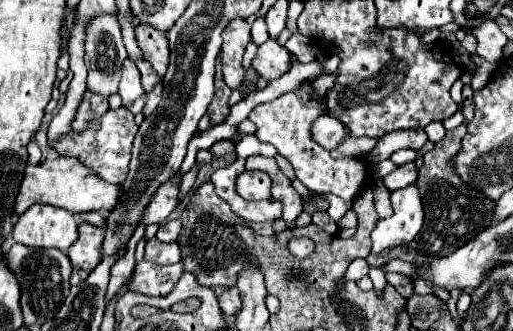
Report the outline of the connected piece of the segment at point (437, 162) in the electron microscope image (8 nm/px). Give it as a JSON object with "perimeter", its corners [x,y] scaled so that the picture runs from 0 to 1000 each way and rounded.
{"perimeter":[[[908,369],[877,399],[846,441],[846,453],[827,465],[827,502],[815,520],[811,562],[819,568],[823,616],[827,616],[827,683],[807,731],[795,743],[764,749],[756,761],[756,779],[780,779],[788,792],[799,792],[807,804],[819,804],[823,792],[842,792],[850,779],[881,767],[881,755],[893,755],[912,725],[920,725],[936,695],[947,695],[959,677],[963,653],[963,604],[943,592],[936,574],[920,568],[916,556],[889,538],[889,520],[881,508],[881,477],[897,453],[897,423],[908,405]]]}

